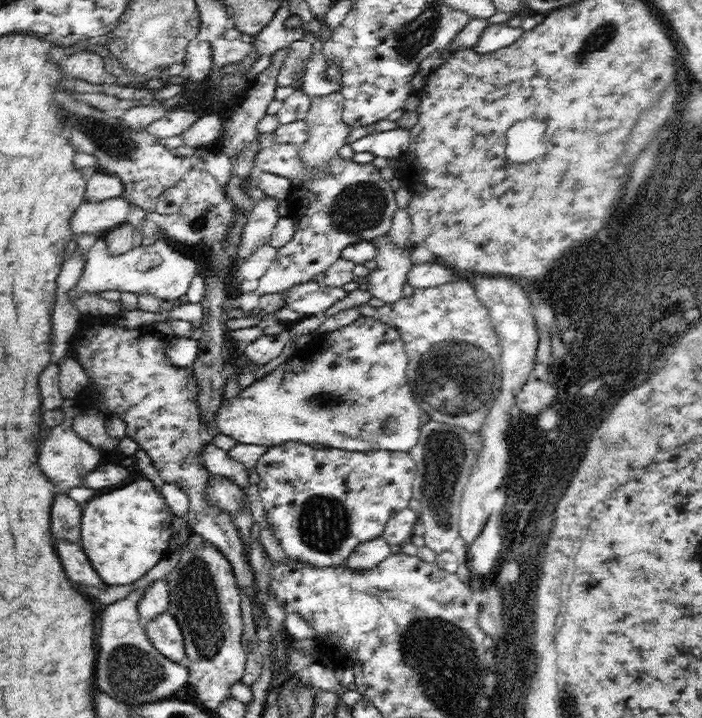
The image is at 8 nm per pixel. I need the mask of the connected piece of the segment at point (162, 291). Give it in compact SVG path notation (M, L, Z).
M102 237L98 238L87 254L85 269L78 281L77 288L92 292L105 290L119 290L120 292L134 292L142 296L156 296L160 302L185 301L186 292L190 288L190 281L197 272L197 264L193 259L172 249L167 237L160 238L150 246L139 245L124 254L110 256L106 253L106 243Z

